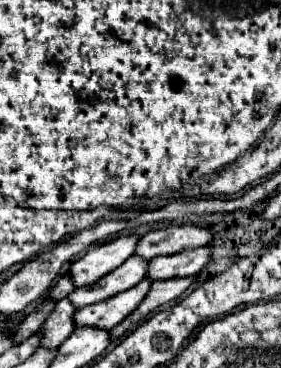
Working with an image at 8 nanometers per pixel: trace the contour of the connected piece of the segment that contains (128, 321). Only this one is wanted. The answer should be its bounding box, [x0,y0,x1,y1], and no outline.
[110,278,196,340]

